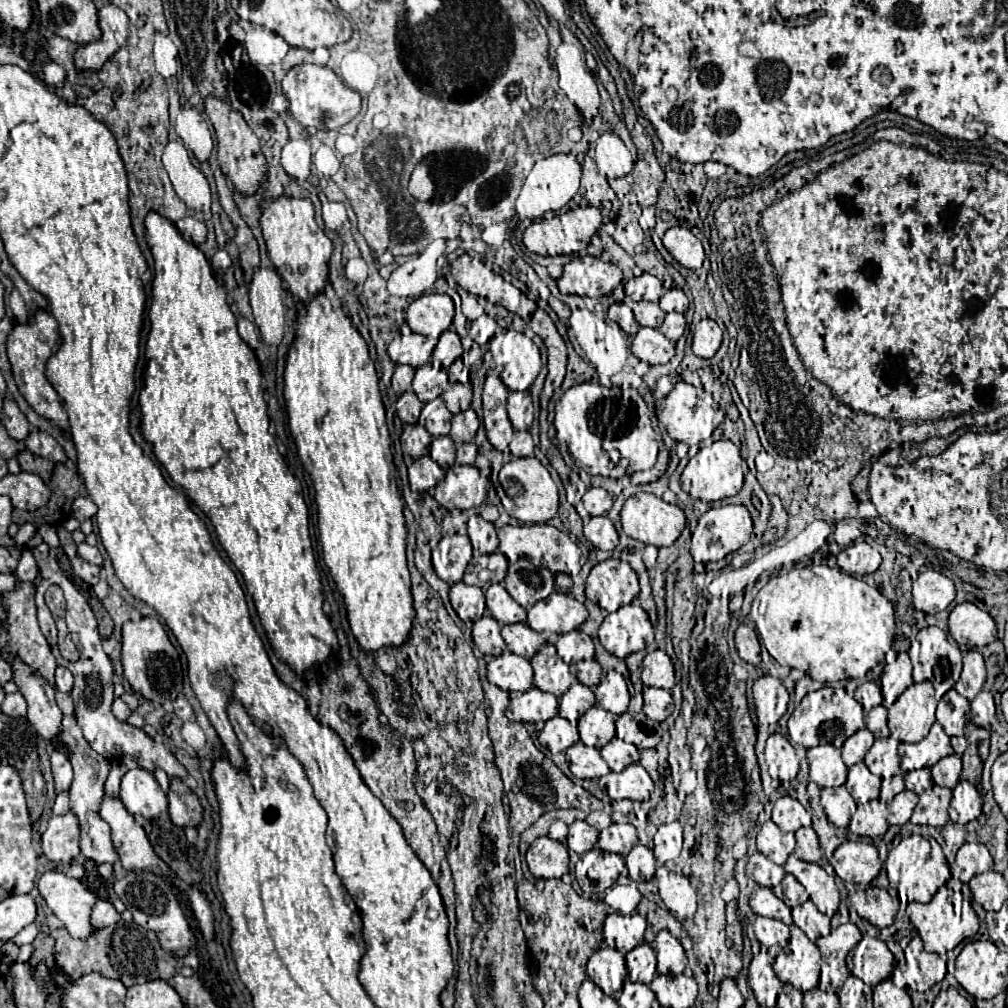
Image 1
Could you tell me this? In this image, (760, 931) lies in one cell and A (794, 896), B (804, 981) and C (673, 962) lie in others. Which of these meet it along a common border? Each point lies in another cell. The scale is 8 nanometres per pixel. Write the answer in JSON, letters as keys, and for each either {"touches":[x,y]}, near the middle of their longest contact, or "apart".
{"A":"apart","B":{"touches":[789,936]},"C":"apart"}

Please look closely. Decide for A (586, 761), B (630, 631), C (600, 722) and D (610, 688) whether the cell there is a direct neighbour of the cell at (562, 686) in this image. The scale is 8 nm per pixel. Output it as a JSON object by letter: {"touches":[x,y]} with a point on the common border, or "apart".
{"A":"apart","B":"apart","C":"apart","D":"apart"}

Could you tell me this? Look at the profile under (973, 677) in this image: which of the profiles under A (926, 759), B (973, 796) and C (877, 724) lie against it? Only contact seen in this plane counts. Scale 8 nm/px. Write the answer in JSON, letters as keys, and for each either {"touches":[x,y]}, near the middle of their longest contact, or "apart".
{"A":"apart","B":"apart","C":"apart"}

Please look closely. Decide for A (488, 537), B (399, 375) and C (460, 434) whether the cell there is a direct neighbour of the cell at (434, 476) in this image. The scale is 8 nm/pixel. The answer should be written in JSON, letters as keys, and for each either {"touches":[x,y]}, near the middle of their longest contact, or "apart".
{"A":"apart","B":"apart","C":"apart"}

